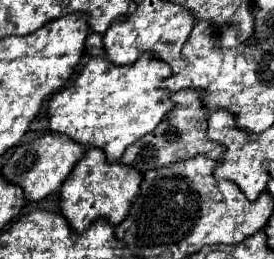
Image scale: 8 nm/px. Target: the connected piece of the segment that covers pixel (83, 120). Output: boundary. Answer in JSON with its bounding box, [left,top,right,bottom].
[49,55,171,163]

